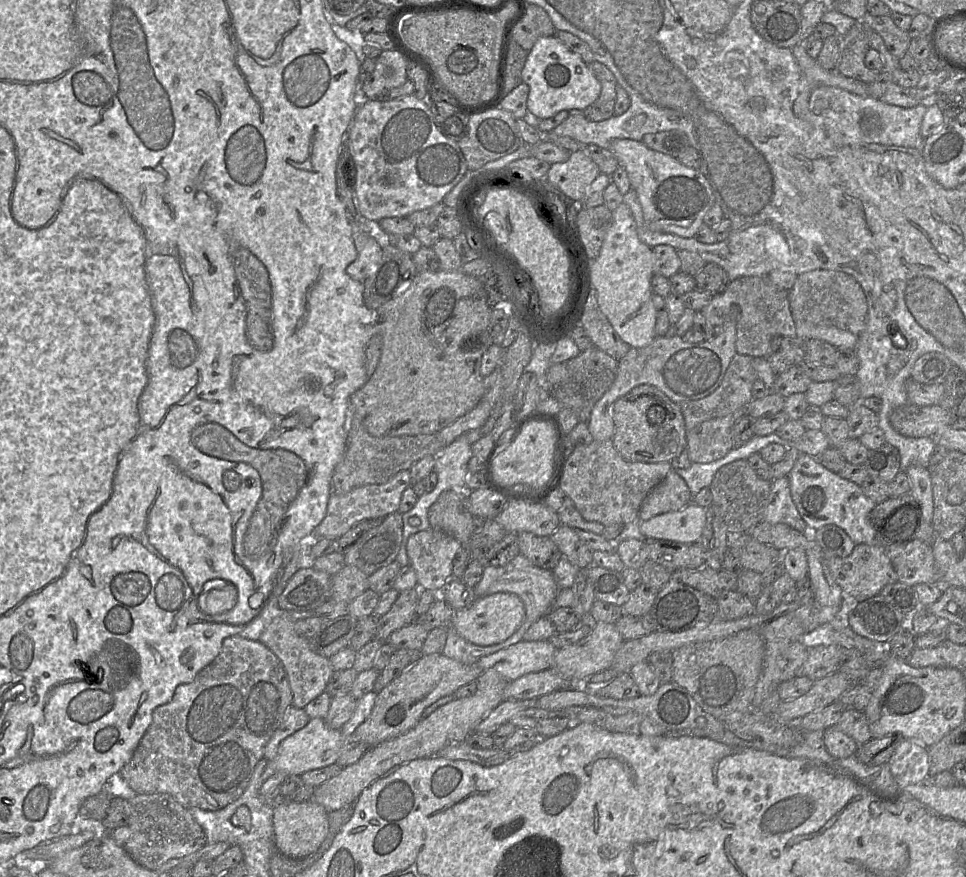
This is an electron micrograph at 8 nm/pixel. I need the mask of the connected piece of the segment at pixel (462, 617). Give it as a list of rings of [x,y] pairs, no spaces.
[[[500,592],[477,598],[469,607],[455,611],[451,626],[467,641],[490,646],[508,639],[524,622],[525,606],[519,596]]]

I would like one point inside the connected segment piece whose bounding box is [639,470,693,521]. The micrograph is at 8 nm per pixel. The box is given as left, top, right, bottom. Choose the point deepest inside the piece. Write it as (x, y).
(671, 494)

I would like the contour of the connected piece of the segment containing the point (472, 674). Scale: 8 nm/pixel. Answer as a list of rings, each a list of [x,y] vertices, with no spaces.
[[[443,653],[423,655],[377,694],[370,716],[347,741],[362,742],[371,748],[405,734],[418,724],[427,707],[444,696],[454,694],[460,687],[477,681],[482,672],[477,664],[467,665]]]

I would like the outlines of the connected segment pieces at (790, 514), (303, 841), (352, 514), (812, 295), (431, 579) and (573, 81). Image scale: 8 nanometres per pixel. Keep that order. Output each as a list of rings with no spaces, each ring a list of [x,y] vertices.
[[[787,476],[774,478],[771,481],[763,521],[770,524],[786,524],[801,533],[810,533],[791,498]]]
[[[279,800],[273,806],[274,841],[279,852],[293,859],[315,853],[329,834],[328,811],[312,800],[294,802]]]
[[[401,470],[384,484],[368,484],[337,495],[331,493],[326,515],[314,529],[314,539],[339,539],[356,523],[373,518],[384,518],[398,511],[404,490],[411,486],[410,471]]]
[[[832,270],[802,273],[788,292],[794,323],[805,321],[816,326],[835,327],[860,336],[867,325],[867,301],[860,285],[851,276]]]
[[[429,528],[409,537],[407,554],[420,590],[441,592],[452,577],[453,561],[462,544],[454,537]]]
[[[556,35],[539,38],[529,51],[522,81],[529,86],[527,109],[539,119],[560,111],[585,110],[600,96],[601,85],[582,57],[572,52]]]

